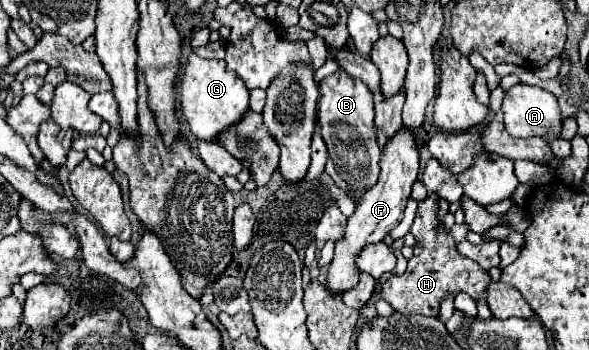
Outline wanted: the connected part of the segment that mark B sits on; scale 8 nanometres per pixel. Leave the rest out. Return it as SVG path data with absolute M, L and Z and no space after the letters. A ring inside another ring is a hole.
M342 69L320 81L318 121L322 125L322 137L328 147L328 155L336 165L336 173L356 191L364 193L378 181L380 145L374 129L374 99L362 81L352 79Z

